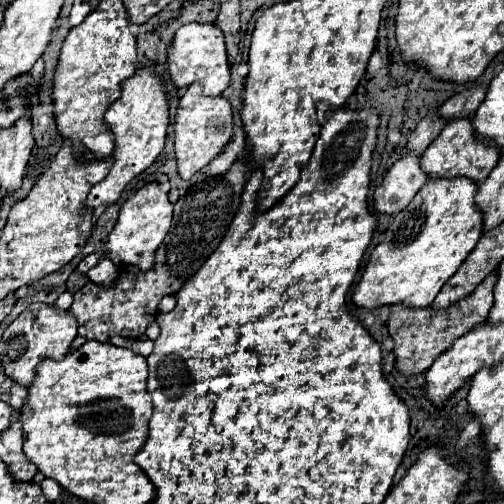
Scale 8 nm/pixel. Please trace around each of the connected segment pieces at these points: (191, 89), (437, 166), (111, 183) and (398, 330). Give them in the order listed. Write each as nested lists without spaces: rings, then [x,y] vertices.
[[[196,82],[186,88],[184,96],[180,98],[176,122],[174,122],[174,150],[176,150],[176,164],[178,174],[182,180],[190,180],[198,170],[208,166],[228,144],[232,138],[232,108],[224,96],[204,96],[202,86]]]
[[[456,118],[448,122],[438,138],[428,146],[428,150],[420,158],[420,166],[428,178],[468,178],[476,184],[484,182],[492,168],[498,164],[500,152],[496,146],[488,146],[488,142],[476,140],[470,118]]]
[[[152,64],[136,70],[136,74],[124,82],[122,96],[106,110],[104,122],[108,130],[114,134],[114,154],[112,154],[114,164],[108,176],[90,190],[86,198],[88,210],[108,208],[110,204],[118,202],[128,182],[138,174],[142,174],[164,150],[166,128],[168,128],[168,98],[166,98],[166,92],[162,90],[160,76],[154,74]]]
[[[496,272],[490,274],[470,296],[460,300],[458,304],[450,306],[448,310],[416,310],[416,308],[404,308],[404,306],[390,306],[388,316],[388,334],[394,340],[394,356],[396,356],[396,368],[404,376],[416,376],[422,374],[432,366],[432,362],[446,352],[454,340],[464,336],[464,332],[472,330],[476,324],[482,324],[488,318],[488,312],[492,308],[492,288],[496,284]]]

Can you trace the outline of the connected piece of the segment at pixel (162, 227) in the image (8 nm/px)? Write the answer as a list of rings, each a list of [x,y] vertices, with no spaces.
[[[150,182],[144,188],[140,188],[134,196],[130,196],[122,208],[120,208],[120,216],[118,222],[114,226],[114,230],[108,234],[106,244],[102,250],[88,254],[80,264],[78,264],[78,272],[86,274],[90,268],[94,268],[102,256],[108,256],[116,266],[124,264],[132,264],[138,266],[140,270],[148,270],[154,266],[154,254],[156,248],[162,244],[164,236],[168,234],[170,228],[170,220],[172,220],[172,204],[168,202],[168,194],[160,190],[158,182]]]

